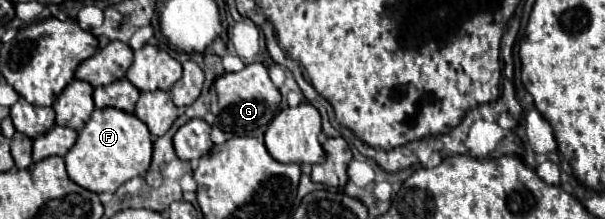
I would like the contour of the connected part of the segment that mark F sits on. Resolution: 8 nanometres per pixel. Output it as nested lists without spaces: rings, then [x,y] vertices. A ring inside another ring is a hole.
[[[113,107],[94,109],[90,121],[78,133],[78,141],[64,159],[66,171],[74,183],[94,193],[114,193],[128,179],[148,171],[152,159],[152,137],[148,127],[132,113]]]

